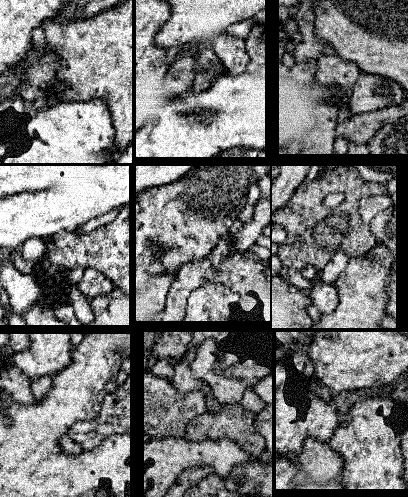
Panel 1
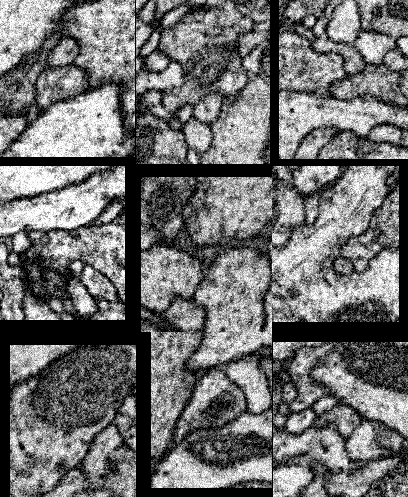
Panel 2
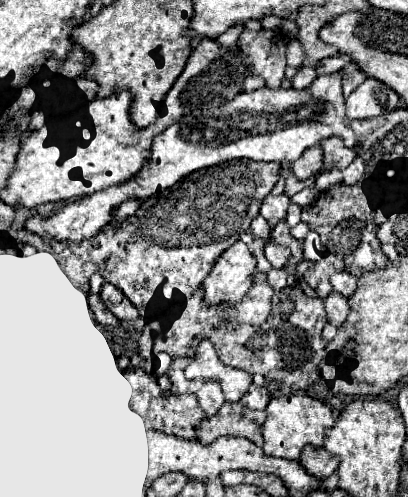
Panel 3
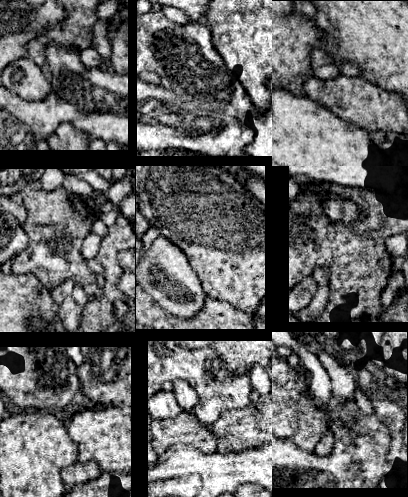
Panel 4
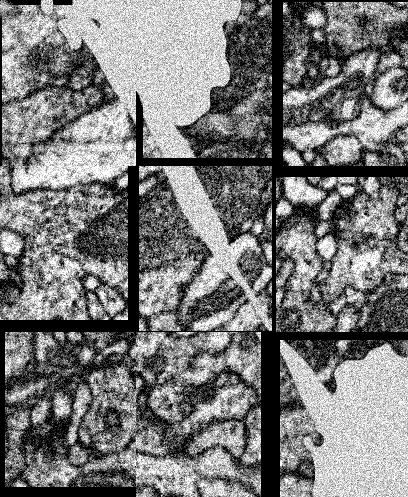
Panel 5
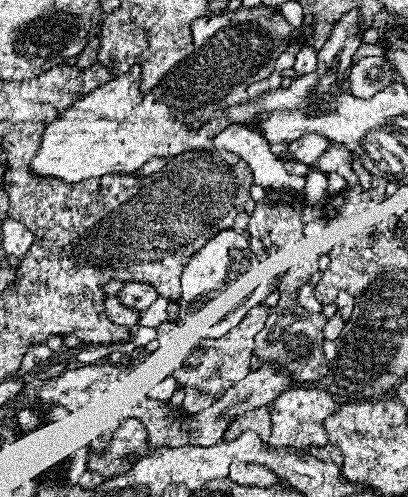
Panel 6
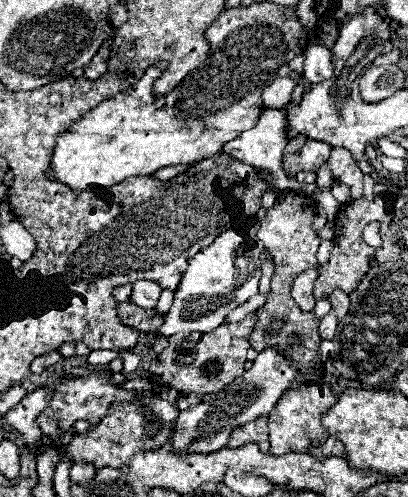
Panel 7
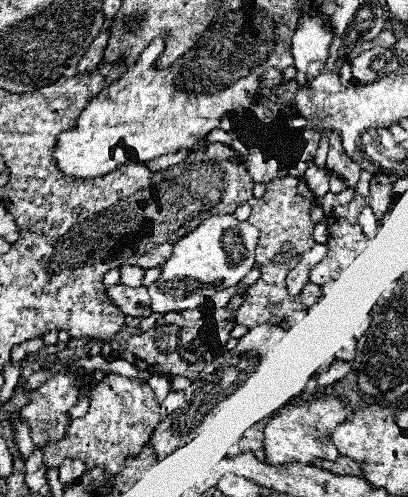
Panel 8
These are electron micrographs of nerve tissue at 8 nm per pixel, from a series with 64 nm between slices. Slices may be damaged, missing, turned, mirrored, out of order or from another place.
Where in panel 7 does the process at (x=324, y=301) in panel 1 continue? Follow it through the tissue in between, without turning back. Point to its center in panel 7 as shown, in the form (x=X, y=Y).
(x=328, y=325)

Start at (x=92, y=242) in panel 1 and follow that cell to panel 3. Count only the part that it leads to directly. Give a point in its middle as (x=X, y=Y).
(x=161, y=256)

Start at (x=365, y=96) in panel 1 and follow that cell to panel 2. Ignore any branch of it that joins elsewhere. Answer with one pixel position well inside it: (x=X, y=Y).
(x=372, y=440)

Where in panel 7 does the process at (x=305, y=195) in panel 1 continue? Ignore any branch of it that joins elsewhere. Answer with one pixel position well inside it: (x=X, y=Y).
(x=352, y=258)

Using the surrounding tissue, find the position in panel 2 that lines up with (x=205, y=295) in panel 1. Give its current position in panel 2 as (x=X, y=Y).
(x=82, y=496)

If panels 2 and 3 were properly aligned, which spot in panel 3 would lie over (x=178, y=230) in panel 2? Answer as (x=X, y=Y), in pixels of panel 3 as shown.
(x=308, y=380)

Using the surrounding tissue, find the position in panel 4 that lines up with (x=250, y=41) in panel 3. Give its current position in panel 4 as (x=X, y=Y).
(x=157, y=31)

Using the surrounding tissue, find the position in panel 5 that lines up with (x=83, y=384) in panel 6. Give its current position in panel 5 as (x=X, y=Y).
(x=88, y=386)

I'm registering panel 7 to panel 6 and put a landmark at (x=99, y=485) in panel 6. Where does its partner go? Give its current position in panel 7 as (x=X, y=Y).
(x=90, y=471)

